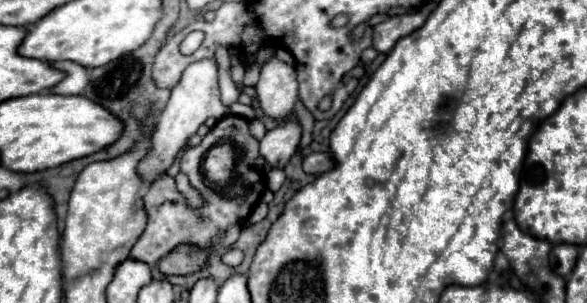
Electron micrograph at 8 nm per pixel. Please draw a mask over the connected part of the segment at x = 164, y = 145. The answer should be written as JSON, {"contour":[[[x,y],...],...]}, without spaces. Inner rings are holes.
{"contour":[[[200,60],[190,64],[178,86],[172,90],[170,100],[164,108],[164,112],[158,118],[158,124],[152,132],[150,138],[150,150],[148,154],[138,162],[138,176],[144,182],[154,182],[154,178],[160,178],[166,174],[166,170],[172,166],[176,160],[178,152],[188,144],[188,140],[196,134],[196,130],[208,120],[208,118],[224,118],[230,114],[230,108],[220,102],[220,92],[218,92],[218,64],[216,60]]]}

